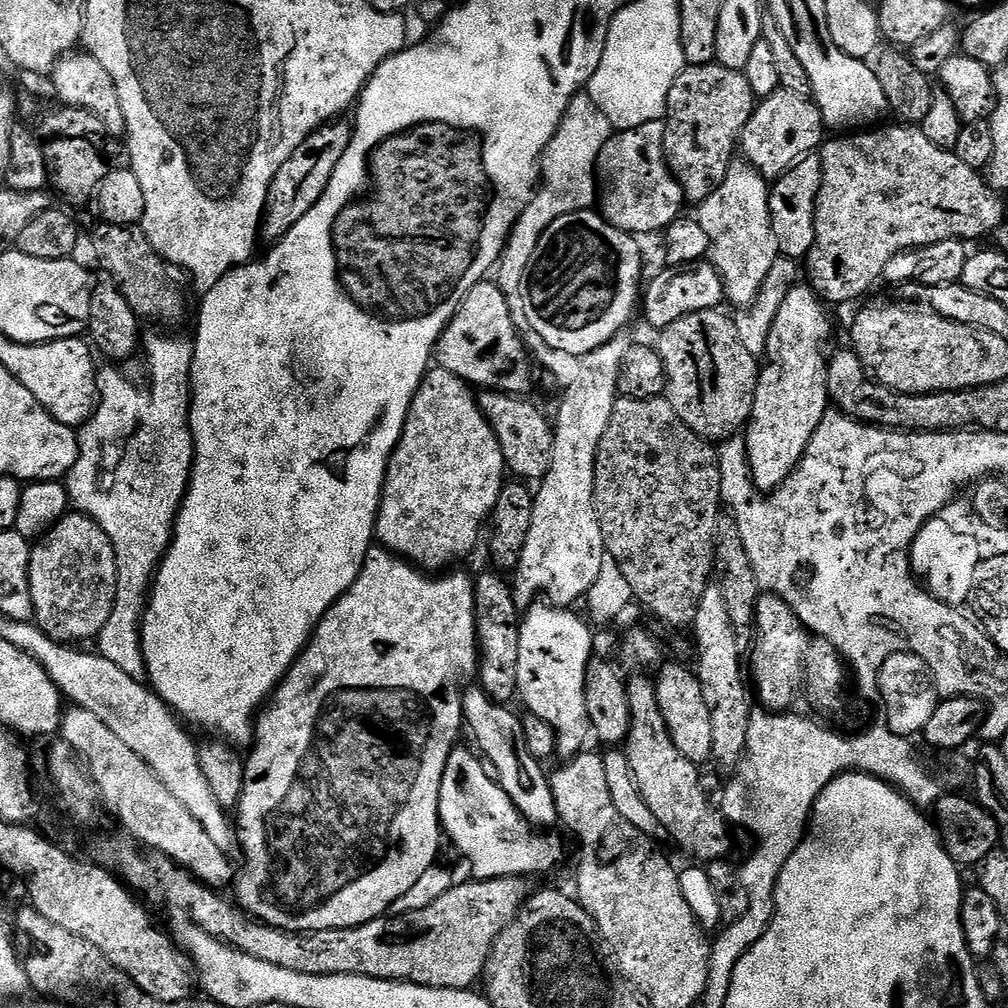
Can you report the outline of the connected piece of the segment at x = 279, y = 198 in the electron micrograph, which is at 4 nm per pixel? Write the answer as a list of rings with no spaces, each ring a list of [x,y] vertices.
[[[344,122],[323,124],[317,132],[310,134],[306,142],[302,142],[302,146],[298,146],[298,150],[294,150],[286,162],[282,162],[278,174],[274,174],[274,182],[268,191],[260,221],[260,236],[263,239],[268,239],[268,242],[279,240],[295,226],[302,214],[311,210],[318,198],[322,198],[334,174],[334,166],[338,166],[342,154],[346,154],[346,146],[350,146],[352,141],[353,125],[340,123]]]

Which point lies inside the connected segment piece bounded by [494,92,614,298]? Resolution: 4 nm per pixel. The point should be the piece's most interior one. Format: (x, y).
(568, 166)

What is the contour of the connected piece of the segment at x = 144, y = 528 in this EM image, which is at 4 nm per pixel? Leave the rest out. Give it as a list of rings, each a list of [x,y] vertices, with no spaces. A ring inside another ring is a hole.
[[[145,335],[142,340],[142,356],[148,359],[148,376],[152,379],[152,385],[149,388],[144,386],[129,386],[127,380],[116,372],[101,369],[96,375],[96,386],[99,394],[98,403],[91,418],[85,422],[79,429],[77,440],[79,442],[79,456],[75,460],[74,466],[66,477],[66,487],[70,497],[70,504],[77,513],[91,516],[102,526],[102,530],[110,538],[114,546],[116,555],[116,565],[118,566],[118,586],[116,587],[116,597],[114,598],[114,610],[102,626],[98,637],[98,654],[106,658],[106,662],[114,662],[125,674],[130,674],[130,678],[143,681],[147,677],[148,671],[144,665],[144,651],[140,641],[140,626],[144,618],[144,609],[148,602],[152,581],[156,574],[156,569],[160,567],[161,560],[164,559],[168,548],[172,545],[172,532],[176,528],[176,515],[180,513],[180,507],[184,501],[184,495],[188,493],[188,483],[192,481],[192,463],[196,457],[196,447],[192,441],[192,431],[188,425],[188,410],[190,407],[189,392],[190,381],[192,378],[192,345],[193,341],[184,336],[148,336]]]

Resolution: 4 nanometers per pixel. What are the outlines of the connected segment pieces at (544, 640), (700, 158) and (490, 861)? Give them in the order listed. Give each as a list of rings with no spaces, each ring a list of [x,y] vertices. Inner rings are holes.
[[[547,602],[533,603],[520,621],[516,690],[531,715],[550,722],[559,755],[564,758],[579,756],[590,740],[584,683],[594,659],[594,632],[585,624],[567,607]]]
[[[713,62],[685,67],[680,73],[668,95],[668,111],[664,120],[664,157],[668,159],[668,168],[684,191],[685,201],[706,199],[726,178],[728,168],[738,152],[740,134],[757,103],[758,97],[750,90],[750,82],[746,82],[743,72],[735,72]]]
[[[458,746],[446,762],[440,791],[440,818],[447,839],[449,836],[468,859],[473,877],[476,880],[503,876],[533,878],[554,871],[564,856],[559,838],[533,827],[490,775],[485,761],[471,750]]]

